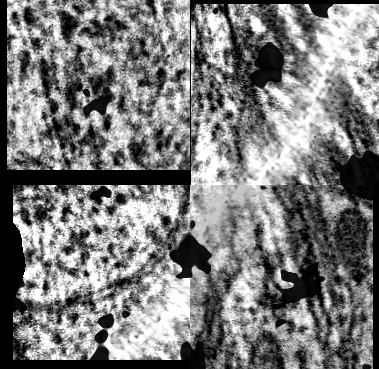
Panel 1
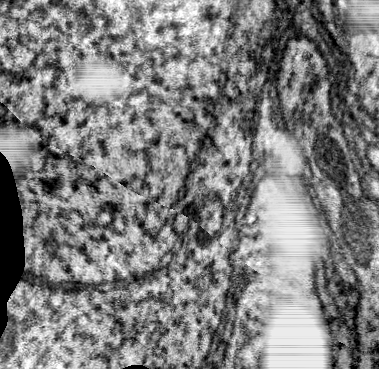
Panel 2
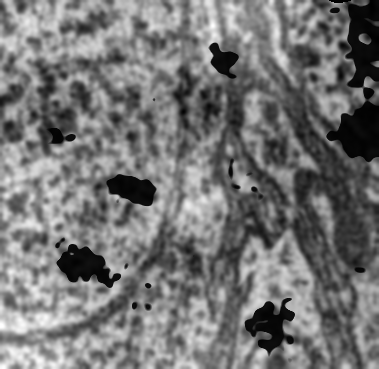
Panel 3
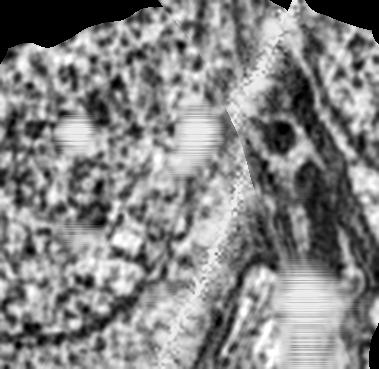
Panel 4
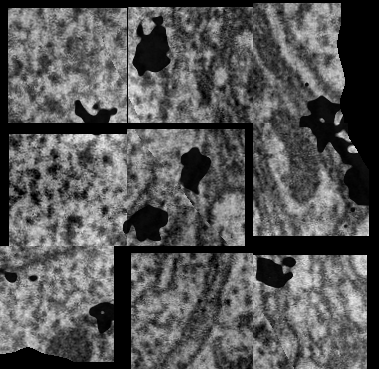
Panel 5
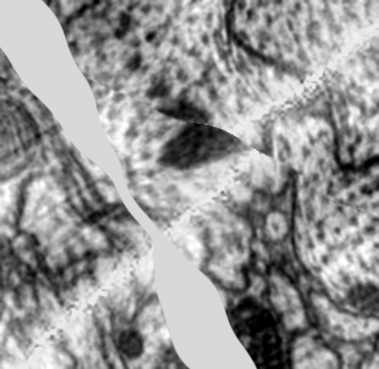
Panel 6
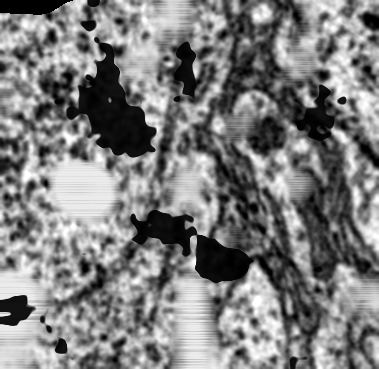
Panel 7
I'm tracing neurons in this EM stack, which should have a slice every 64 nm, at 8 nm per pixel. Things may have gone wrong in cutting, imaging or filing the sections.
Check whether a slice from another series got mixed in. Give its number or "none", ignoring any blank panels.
6

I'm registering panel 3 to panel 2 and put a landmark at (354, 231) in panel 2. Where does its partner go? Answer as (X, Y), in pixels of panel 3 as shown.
(346, 240)

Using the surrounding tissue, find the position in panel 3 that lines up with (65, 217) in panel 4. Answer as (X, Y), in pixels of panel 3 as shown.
(60, 211)

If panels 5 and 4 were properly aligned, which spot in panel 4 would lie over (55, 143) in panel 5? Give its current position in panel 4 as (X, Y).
(55, 205)

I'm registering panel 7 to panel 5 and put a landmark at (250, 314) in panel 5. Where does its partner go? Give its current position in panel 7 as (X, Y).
(243, 350)

